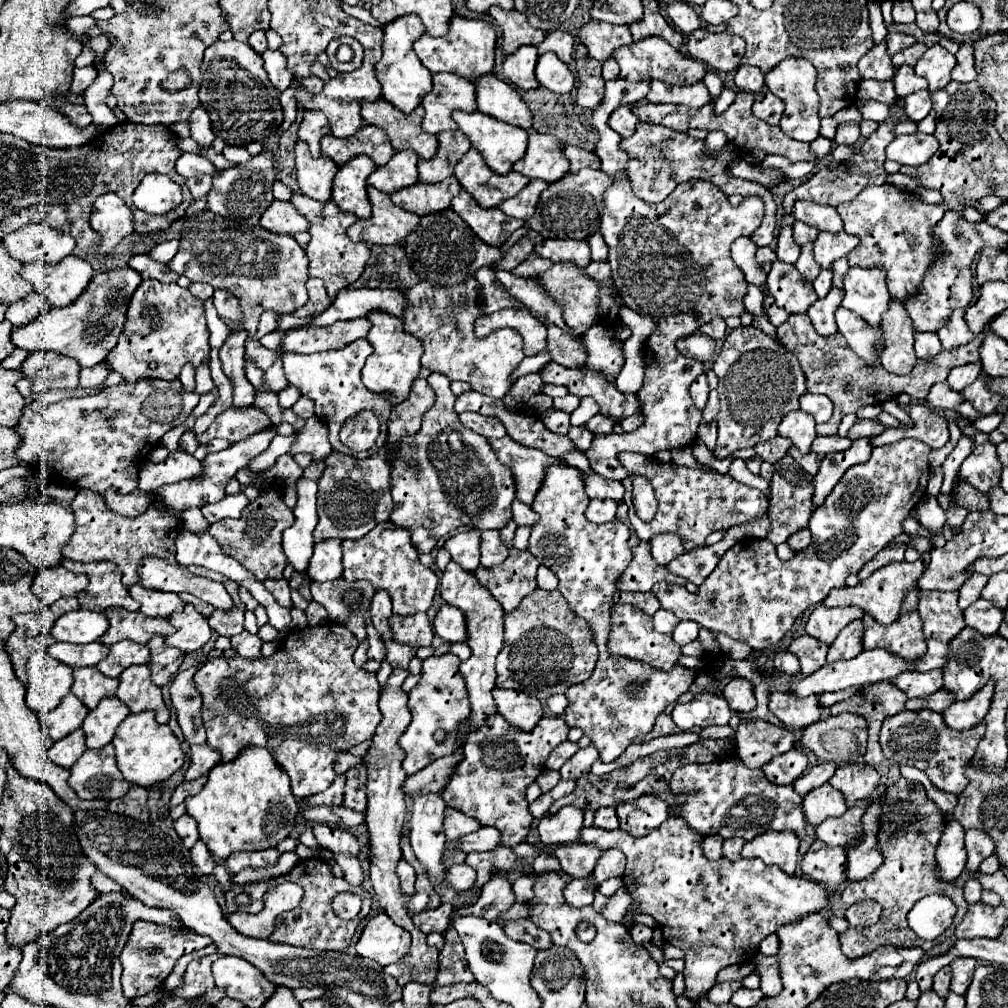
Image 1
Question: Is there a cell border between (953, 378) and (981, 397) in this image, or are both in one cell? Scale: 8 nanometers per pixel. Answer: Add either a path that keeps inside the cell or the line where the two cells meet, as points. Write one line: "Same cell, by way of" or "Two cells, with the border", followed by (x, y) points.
Two cells, with the border (961, 392), (965, 388), (967, 388), (968, 385), (974, 383), (974, 381), (976, 381), (976, 379), (978, 379), (978, 377), (981, 374)

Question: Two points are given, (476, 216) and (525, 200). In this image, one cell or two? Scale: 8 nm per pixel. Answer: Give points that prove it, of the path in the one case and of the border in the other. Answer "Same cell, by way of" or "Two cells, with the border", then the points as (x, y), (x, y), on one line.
Two cells, with the border (498, 208), (500, 209), (500, 211), (506, 213), (506, 215), (509, 215), (510, 217), (515, 217), (517, 220), (522, 220), (523, 222), (525, 222)

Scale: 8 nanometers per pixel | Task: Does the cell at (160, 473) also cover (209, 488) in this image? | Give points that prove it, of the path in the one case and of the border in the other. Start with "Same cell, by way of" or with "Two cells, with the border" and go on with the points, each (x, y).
Two cells, with the border (154, 495), (154, 493), (160, 487), (162, 487), (162, 485), (179, 483), (180, 481), (185, 481), (186, 479), (193, 480)

